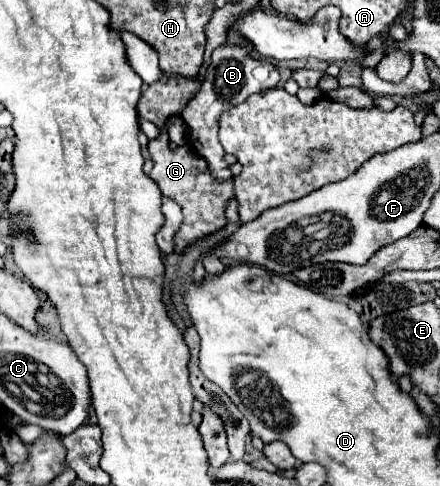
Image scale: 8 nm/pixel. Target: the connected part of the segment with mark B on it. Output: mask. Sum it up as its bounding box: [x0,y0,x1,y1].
[180,45,280,183]

